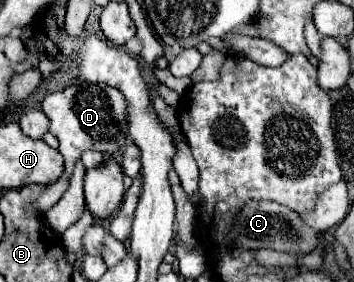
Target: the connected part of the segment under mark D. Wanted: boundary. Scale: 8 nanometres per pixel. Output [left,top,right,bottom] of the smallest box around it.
[32,83,128,215]

